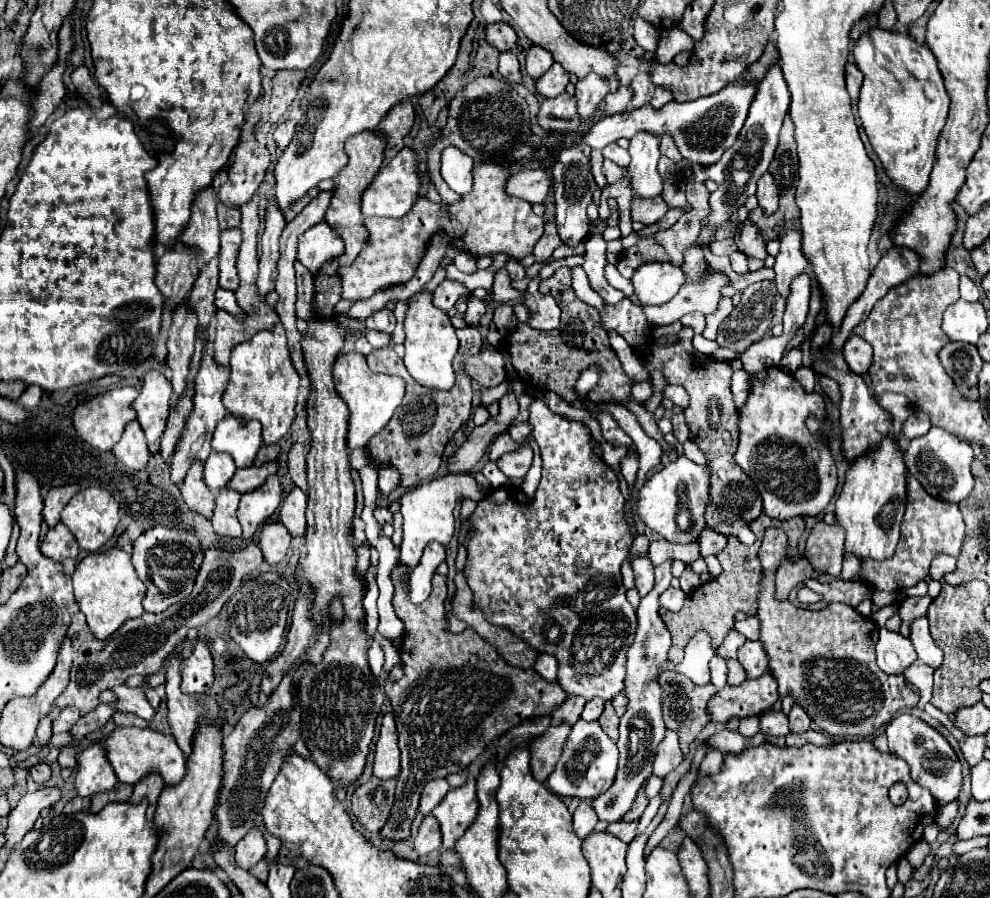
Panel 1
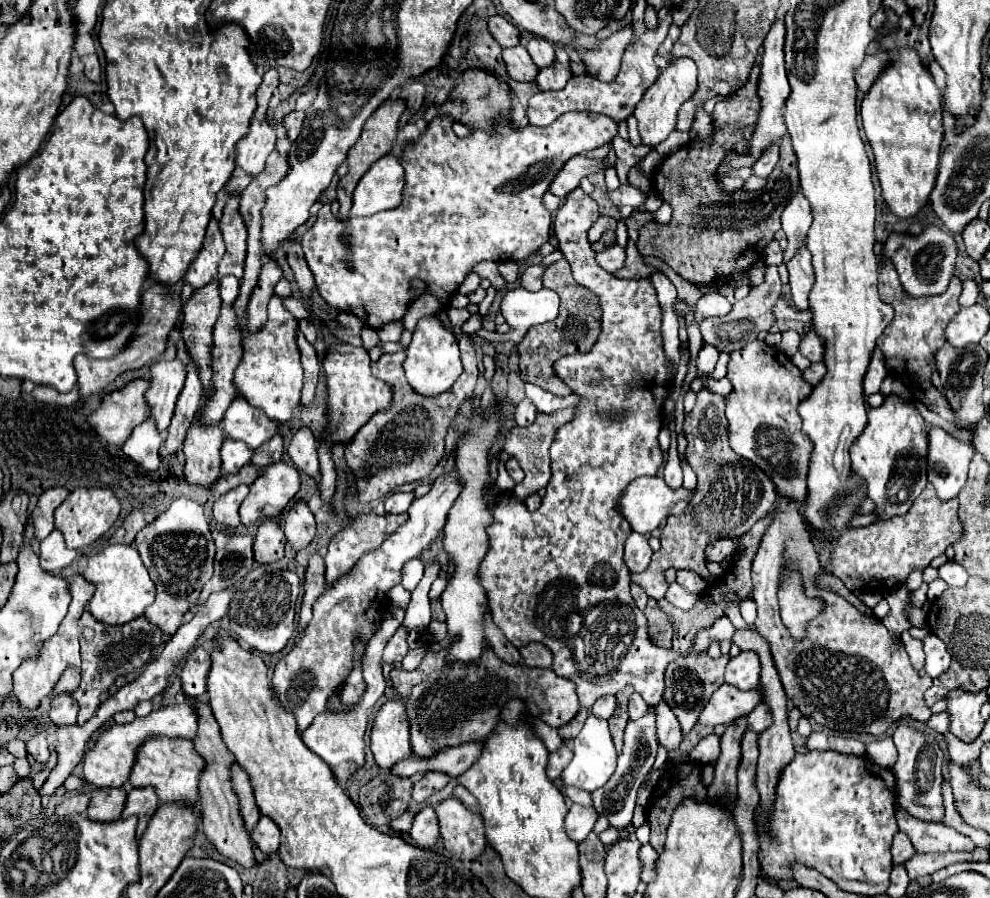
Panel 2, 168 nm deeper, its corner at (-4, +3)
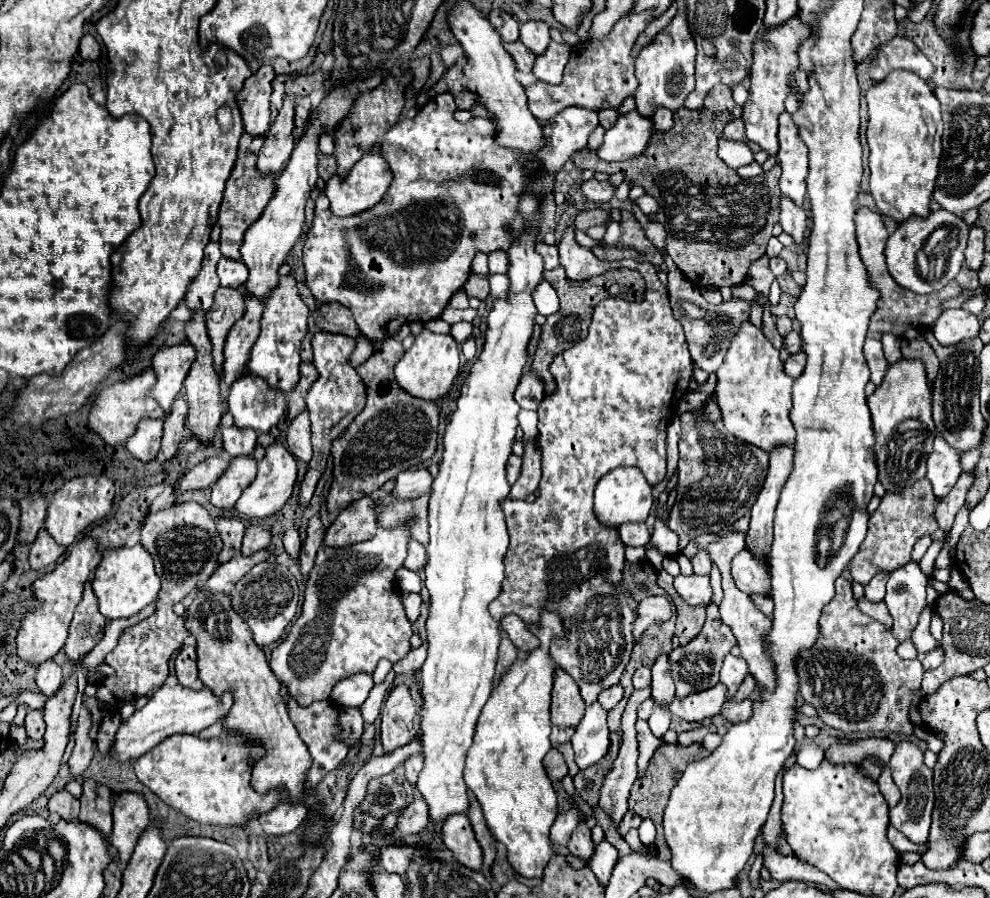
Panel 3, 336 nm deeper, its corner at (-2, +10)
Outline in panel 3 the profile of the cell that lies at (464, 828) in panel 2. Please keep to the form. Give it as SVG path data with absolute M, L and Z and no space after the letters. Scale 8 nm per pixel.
M449 816L445 824L439 828L443 832L443 842L445 848L449 848L459 864L465 864L467 868L481 870L483 856L481 856L481 846L475 840L473 828L469 824L467 816Z

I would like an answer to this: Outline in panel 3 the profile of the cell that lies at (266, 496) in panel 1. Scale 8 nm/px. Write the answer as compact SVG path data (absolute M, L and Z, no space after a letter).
M277 440L275 444L271 444L267 448L265 458L259 462L257 478L249 484L249 488L243 490L241 498L237 500L237 504L235 504L237 512L241 516L247 516L247 518L267 518L267 516L273 516L275 512L279 512L285 506L289 496L293 494L295 480L297 480L297 462L293 458L293 454Z

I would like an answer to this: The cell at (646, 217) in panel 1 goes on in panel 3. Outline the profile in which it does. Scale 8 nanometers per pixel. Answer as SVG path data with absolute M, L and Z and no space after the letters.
M595 178L587 180L581 184L581 192L587 200L593 200L593 202L599 202L599 204L605 204L613 198L615 194L615 188L609 184L609 182L597 182Z

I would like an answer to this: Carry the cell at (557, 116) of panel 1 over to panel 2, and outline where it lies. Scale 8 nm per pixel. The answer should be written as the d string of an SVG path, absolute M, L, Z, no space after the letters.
M663 7L657 13L657 17L659 17L659 29L657 31L647 31L637 43L633 43L631 47L625 49L621 71L619 71L615 81L603 83L589 73L573 75L565 89L561 89L561 91L541 91L541 93L537 93L529 99L529 109L527 109L529 123L545 127L545 125L551 125L559 115L569 113L569 111L591 111L591 113L607 115L615 121L625 121L633 113L635 105L641 101L647 87L651 87L653 81L659 75L659 71L653 63L653 57L655 57L659 45L663 43L663 39L667 37L667 29L671 25L671 9Z

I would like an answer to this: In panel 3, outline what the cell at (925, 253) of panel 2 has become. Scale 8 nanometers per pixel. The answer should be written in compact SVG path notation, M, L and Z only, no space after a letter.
M943 208L931 212L927 218L913 216L901 222L887 240L885 256L887 256L889 274L899 286L917 294L931 294L935 290L941 290L961 270L967 236L969 236L969 226L959 216L953 216Z

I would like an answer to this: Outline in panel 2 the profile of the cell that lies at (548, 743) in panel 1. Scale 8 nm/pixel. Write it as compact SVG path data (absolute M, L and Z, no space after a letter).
M563 745L563 747L559 747L555 753L551 753L549 755L549 763L547 763L547 777L553 781L553 779L557 779L559 775L561 775L561 771L567 767L567 763L571 761L571 755L573 755L573 751L567 747L567 745Z

